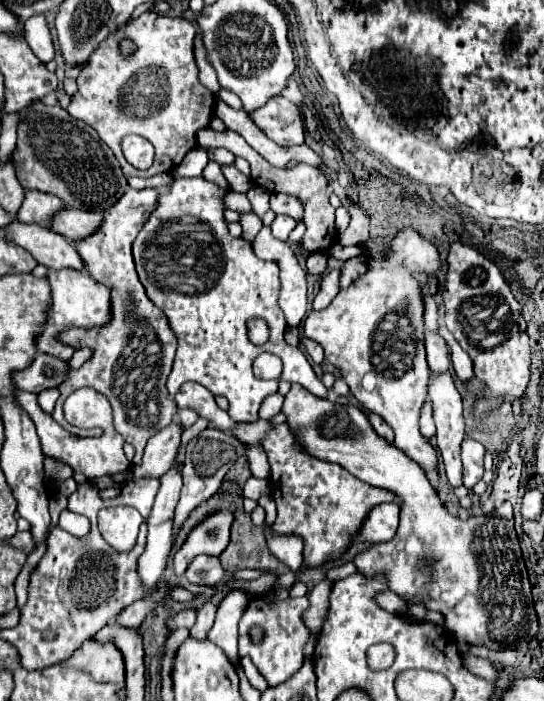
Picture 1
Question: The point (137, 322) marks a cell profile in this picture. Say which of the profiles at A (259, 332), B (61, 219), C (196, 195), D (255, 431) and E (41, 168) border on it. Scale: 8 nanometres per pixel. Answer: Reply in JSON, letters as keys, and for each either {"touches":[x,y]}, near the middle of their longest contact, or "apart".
{"A":"apart","B":{"touches":[93,230]},"C":{"touches":[152,300]},"D":{"touches":[175,403]},"E":{"touches":[116,201]}}

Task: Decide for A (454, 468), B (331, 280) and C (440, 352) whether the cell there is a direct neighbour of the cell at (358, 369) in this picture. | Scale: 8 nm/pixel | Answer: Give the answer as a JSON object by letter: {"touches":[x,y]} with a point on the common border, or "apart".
{"A":{"touches":[427,386]},"B":{"touches":[329,304]},"C":{"touches":[426,353]}}

